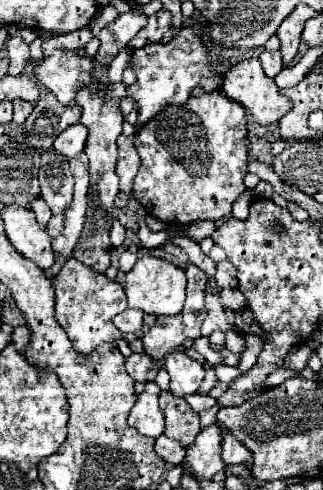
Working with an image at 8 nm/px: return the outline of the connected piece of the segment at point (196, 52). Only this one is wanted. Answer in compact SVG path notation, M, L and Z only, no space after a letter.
M184 27L176 37L172 37L166 43L150 43L134 51L132 69L138 81L130 85L126 93L138 107L138 123L136 123L138 129L144 127L152 117L156 117L168 105L186 103L194 87L200 87L206 93L210 93L222 85L222 75L216 73L216 67L208 59L208 49L202 43L200 33L194 31L192 27Z

